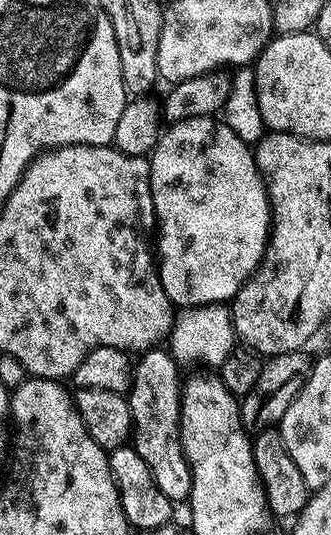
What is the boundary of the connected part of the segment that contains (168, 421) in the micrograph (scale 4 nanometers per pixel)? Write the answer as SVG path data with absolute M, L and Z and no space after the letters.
M162 347L145 350L139 357L142 358L139 361L137 358L133 366L128 390L133 452L146 464L156 487L160 487L172 503L185 502L190 496L194 477L190 473L186 454L182 452L180 366Z

